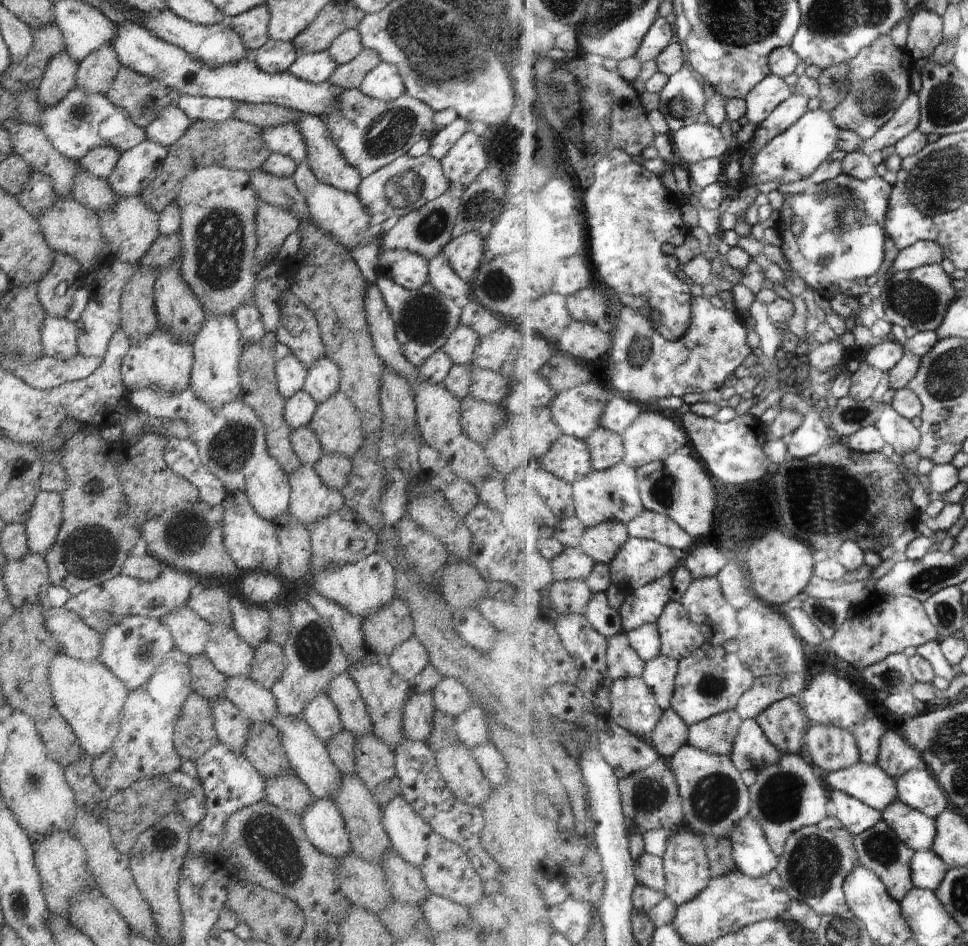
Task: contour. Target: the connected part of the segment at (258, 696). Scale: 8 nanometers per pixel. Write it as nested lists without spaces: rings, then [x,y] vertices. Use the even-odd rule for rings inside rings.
[[[226,677],[224,697],[252,723],[270,723],[278,713],[274,696],[250,678]]]

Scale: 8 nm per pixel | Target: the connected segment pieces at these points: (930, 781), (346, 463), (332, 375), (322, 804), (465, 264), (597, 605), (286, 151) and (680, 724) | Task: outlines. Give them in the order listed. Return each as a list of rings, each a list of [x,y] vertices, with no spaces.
[[[928,766],[916,768],[899,781],[900,800],[938,819],[952,805],[938,777]]]
[[[324,453],[312,468],[330,489],[340,491],[349,482],[351,462],[346,456]]]
[[[321,357],[307,370],[303,391],[321,404],[338,391],[340,380],[339,367],[326,357]]]
[[[314,797],[300,818],[307,840],[319,852],[334,858],[352,852],[344,820],[332,801]]]
[[[476,232],[467,233],[448,242],[442,251],[454,273],[471,284],[485,254],[486,242]]]
[[[607,593],[595,594],[586,616],[596,631],[604,634],[604,637],[609,640],[619,635],[628,634],[624,627],[621,610],[612,606]]]
[[[294,123],[262,129],[262,141],[270,153],[288,156],[297,166],[307,160],[304,138]]]
[[[672,708],[665,712],[663,720],[649,739],[662,758],[670,760],[676,757],[684,746],[691,743],[691,728]]]

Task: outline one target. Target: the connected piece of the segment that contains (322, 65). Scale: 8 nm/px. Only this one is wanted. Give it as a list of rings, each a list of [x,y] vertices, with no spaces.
[[[323,51],[298,56],[287,72],[309,84],[321,84],[330,79],[336,68],[328,52]]]

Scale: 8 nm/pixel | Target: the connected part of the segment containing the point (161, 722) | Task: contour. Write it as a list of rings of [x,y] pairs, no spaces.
[[[174,648],[143,686],[128,692],[119,723],[119,734],[109,752],[94,758],[92,766],[95,782],[107,797],[141,779],[152,777],[156,766],[159,776],[180,768],[182,757],[175,752],[173,731],[183,703],[193,690],[188,660],[186,654]]]

